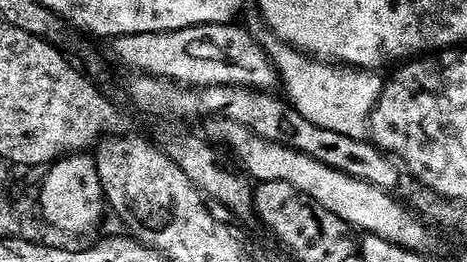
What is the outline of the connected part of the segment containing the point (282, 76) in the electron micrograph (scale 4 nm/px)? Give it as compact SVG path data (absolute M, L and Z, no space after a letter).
M275 35L262 41L268 58L276 67L279 84L292 106L310 123L338 135L364 139L369 136L368 116L378 103L385 78L375 69L357 69L350 65L329 63L327 60L302 53Z

